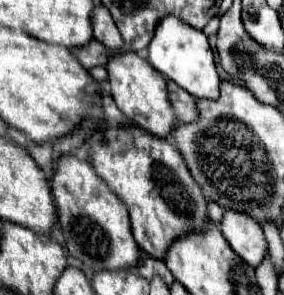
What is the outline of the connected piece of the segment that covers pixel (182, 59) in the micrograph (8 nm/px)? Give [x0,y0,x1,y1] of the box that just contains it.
[147,17,219,99]

